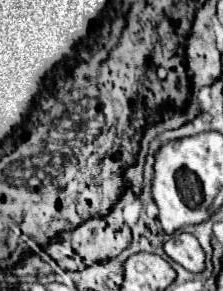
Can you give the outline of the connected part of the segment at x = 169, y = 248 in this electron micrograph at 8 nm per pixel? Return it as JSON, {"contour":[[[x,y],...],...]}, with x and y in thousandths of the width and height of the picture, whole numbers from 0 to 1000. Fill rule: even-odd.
{"contour":[[[789,804],[735,838],[735,866],[798,907],[816,907],[852,935],[915,935],[924,880],[861,804]]]}

